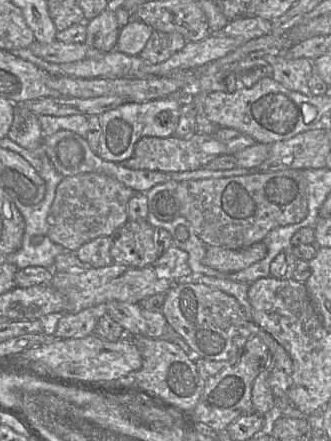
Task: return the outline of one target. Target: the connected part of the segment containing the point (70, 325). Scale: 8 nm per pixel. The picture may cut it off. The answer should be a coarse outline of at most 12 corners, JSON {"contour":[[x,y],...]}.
{"contour":[[102,307],[54,317],[57,339],[94,333]]}

